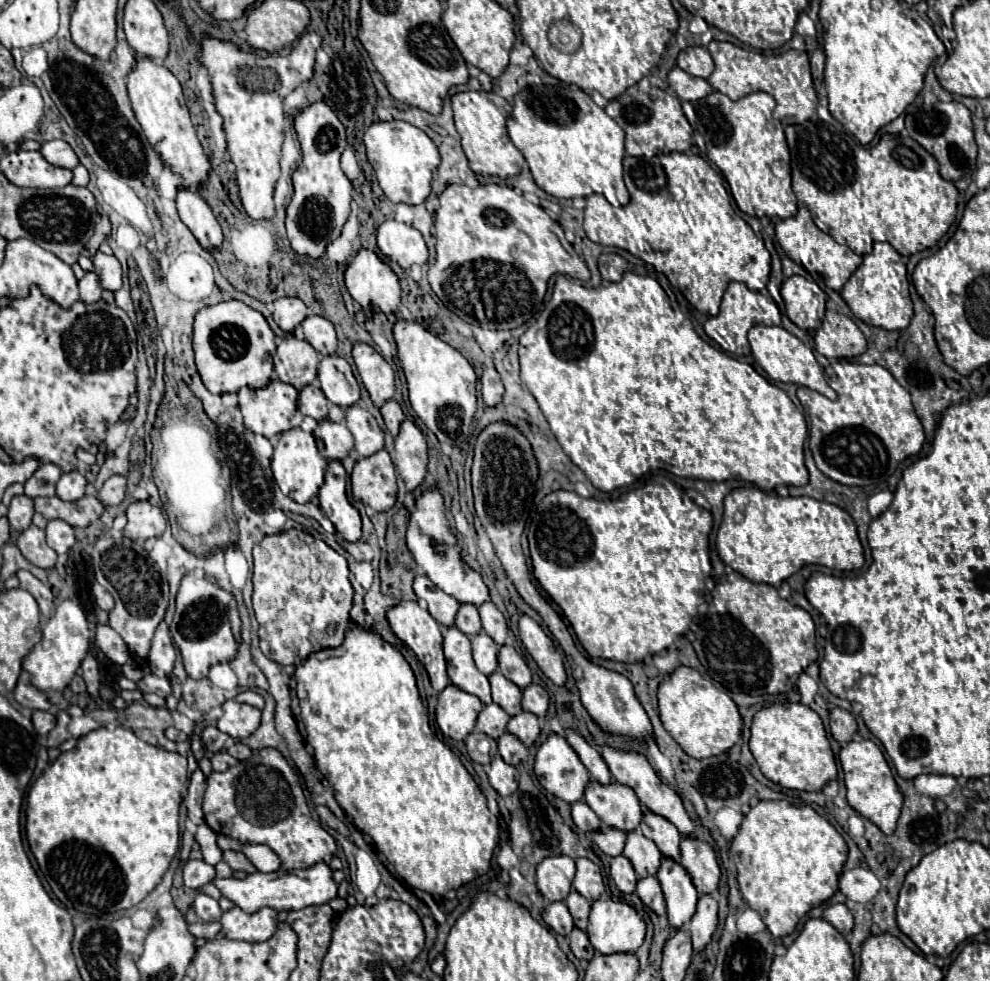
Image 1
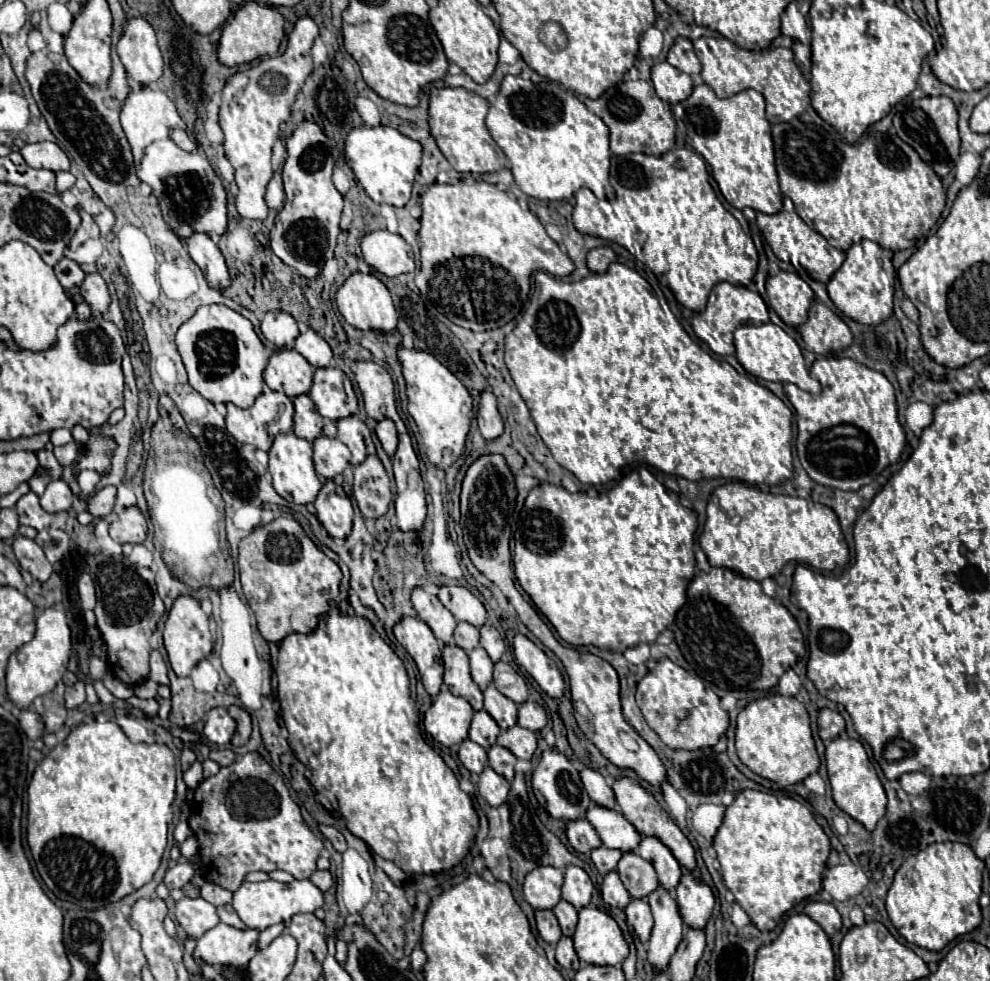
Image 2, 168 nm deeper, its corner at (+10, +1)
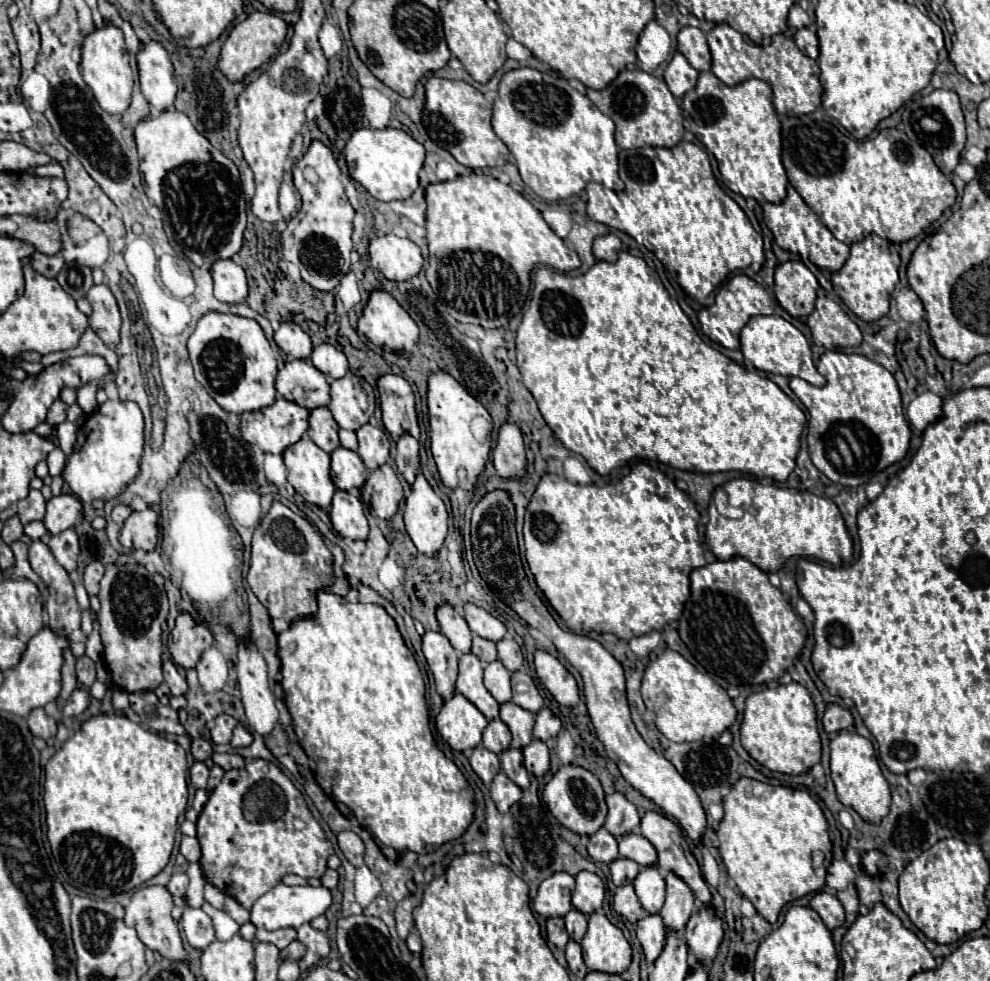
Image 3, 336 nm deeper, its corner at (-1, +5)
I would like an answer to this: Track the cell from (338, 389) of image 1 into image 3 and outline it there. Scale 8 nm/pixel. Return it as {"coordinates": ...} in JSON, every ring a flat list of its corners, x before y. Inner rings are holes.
{"coordinates":[[346,374,344,378,330,382,330,404,328,410,332,412,334,420,340,428,358,430,364,422,370,420,374,414,374,398,368,398,364,390,364,380]]}

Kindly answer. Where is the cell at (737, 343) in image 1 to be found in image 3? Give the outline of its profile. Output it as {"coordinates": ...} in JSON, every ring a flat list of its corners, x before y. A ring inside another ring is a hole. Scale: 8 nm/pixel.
{"coordinates":[[738,274,738,276,732,276,728,282,724,282,716,292,716,302,698,314,700,330,712,342,716,342,724,348,738,348,740,346,738,336,740,336,740,330,746,326,746,322,758,314,774,314,774,308,776,308,776,302,764,290,764,286,760,286,758,282,754,282,752,278,748,278,744,274]]}

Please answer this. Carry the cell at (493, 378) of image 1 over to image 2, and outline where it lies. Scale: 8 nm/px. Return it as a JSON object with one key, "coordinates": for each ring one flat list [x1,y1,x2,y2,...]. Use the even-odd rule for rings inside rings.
{"coordinates":[[485,390,481,394,477,422,479,422,479,432,487,442,503,434,503,420,499,416,497,402,495,402,495,396,491,394,491,390]]}

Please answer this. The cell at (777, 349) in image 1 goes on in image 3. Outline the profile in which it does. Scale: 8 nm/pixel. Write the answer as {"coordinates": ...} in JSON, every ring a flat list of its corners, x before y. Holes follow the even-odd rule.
{"coordinates":[[772,314,772,316,754,316,740,332,740,350,746,360,754,364,756,370,770,372,770,374,782,374,782,376,798,376,818,388,826,384,826,378,816,370,812,362,812,350,804,334,786,322,784,318]]}

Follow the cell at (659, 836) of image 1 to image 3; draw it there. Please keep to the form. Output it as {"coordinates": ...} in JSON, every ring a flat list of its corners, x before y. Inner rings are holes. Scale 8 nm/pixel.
{"coordinates":[[674,872,666,874,666,904,660,910,664,926,670,930,684,930,692,910,696,908,696,896,690,886]]}

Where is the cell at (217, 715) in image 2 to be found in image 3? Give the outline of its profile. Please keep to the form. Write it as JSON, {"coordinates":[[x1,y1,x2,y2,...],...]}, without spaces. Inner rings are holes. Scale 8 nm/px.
{"coordinates":[[220,714,216,720,214,720,214,728,212,728,212,742,214,744,230,744,232,740,232,732,234,732,234,726,238,724,238,720,230,714]]}

